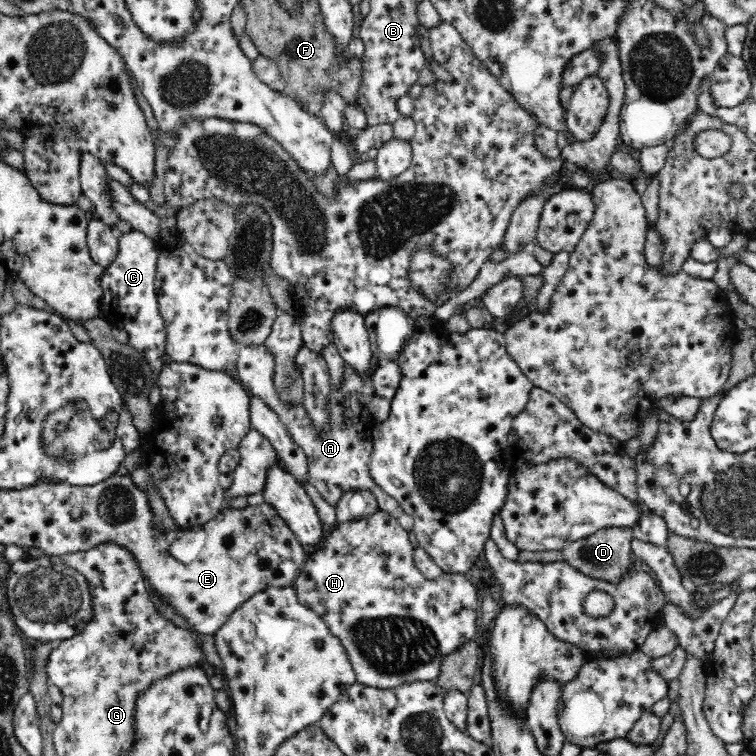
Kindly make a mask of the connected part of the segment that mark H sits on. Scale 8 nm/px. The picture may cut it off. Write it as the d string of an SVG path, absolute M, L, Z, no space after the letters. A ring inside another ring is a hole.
M381 509L376 514L360 520L339 522L325 542L322 543L321 547L305 560L301 571L294 580L294 585L297 588L298 599L320 614L326 621L326 624L328 624L328 627L330 627L330 631L342 641L342 645L348 651L348 656L350 661L352 661L357 682L360 684L386 690L398 688L398 686L402 685L412 685L418 681L436 682L440 677L444 659L448 655L458 652L467 643L474 642L476 616L478 616L478 612L476 612L478 610L478 591L474 584L465 575L460 573L451 575L443 572L436 578L427 579L413 561L413 548L408 540L408 531L402 528L393 516L390 516L390 514Z

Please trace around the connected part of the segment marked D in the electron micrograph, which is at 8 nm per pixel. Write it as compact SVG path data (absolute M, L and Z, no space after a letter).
M602 527L590 536L566 543L561 550L563 560L590 578L618 584L618 582L630 578L632 570L641 567L632 552L632 542L635 539L633 527Z

